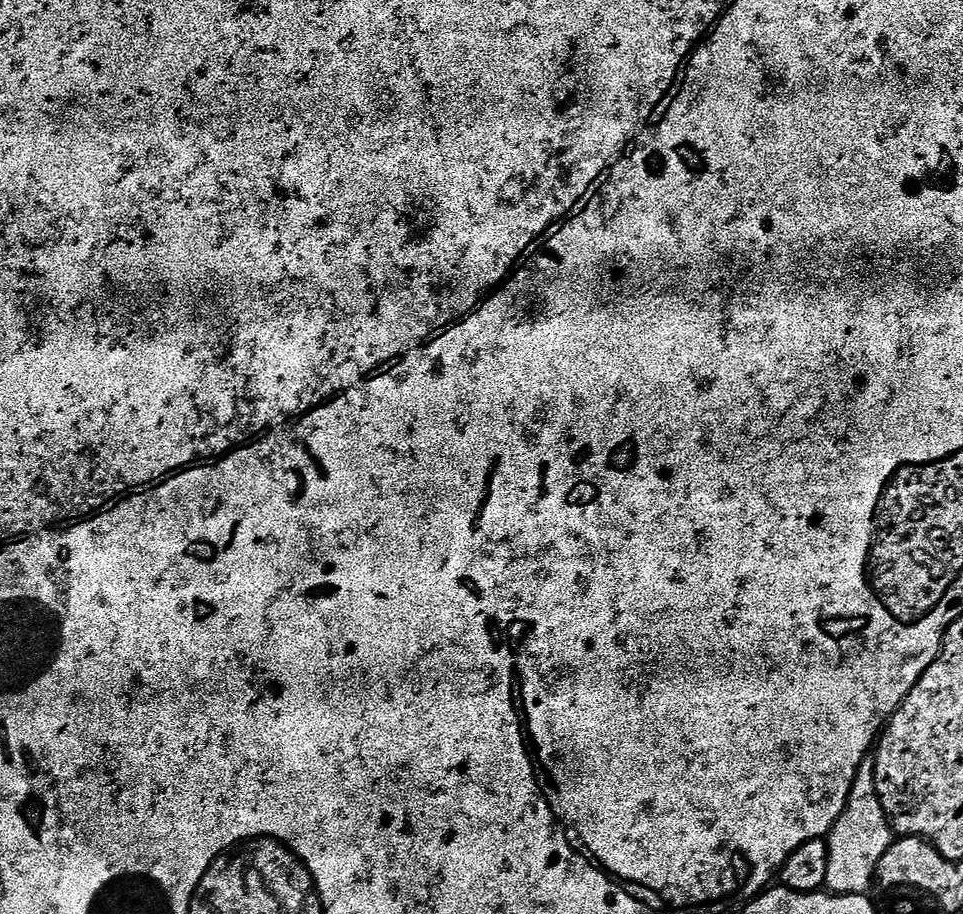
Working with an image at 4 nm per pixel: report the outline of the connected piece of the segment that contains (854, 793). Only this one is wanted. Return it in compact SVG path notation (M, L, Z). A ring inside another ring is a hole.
M865 762L858 770L846 806L826 839L828 842L828 857L830 858L830 866L826 866L827 891L837 894L867 893L869 891L867 888L874 884L876 880L878 862L882 858L882 854L886 854L886 850L892 845L894 839L892 825L887 814L882 810L880 795L876 793L876 774L871 763Z

